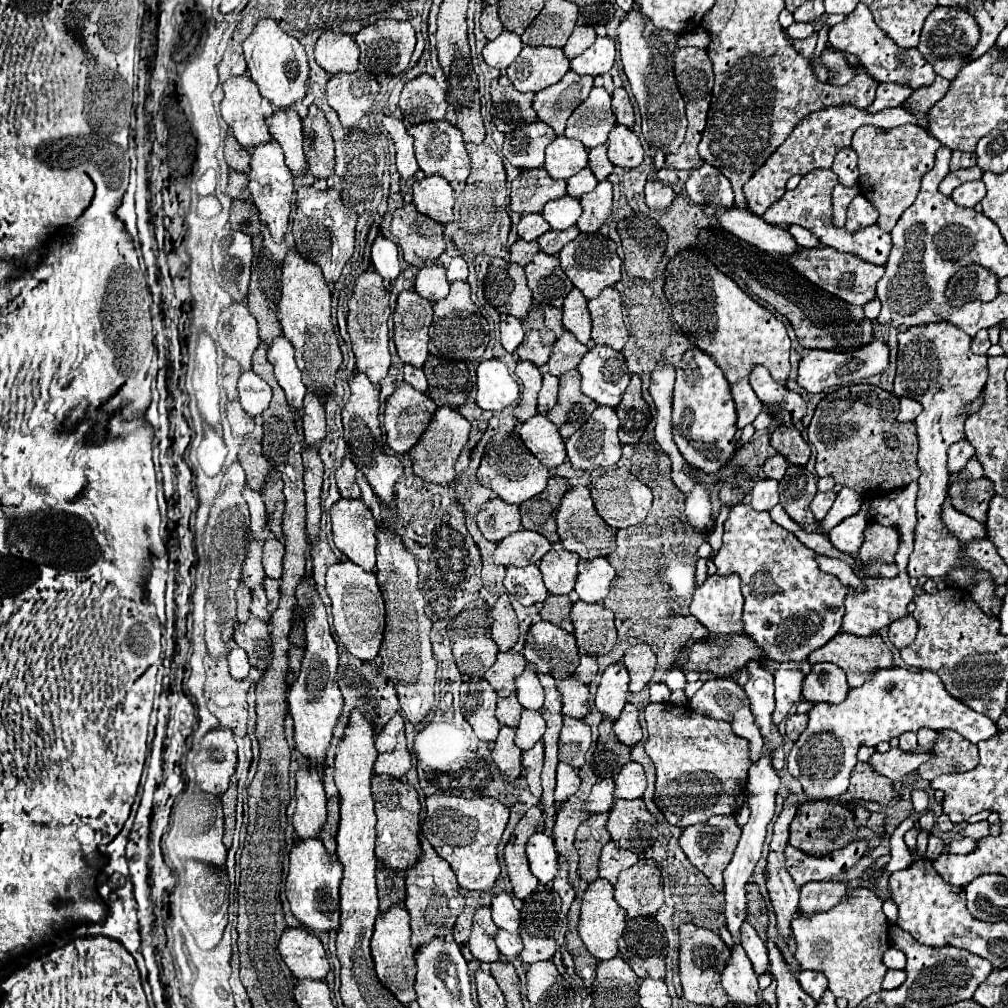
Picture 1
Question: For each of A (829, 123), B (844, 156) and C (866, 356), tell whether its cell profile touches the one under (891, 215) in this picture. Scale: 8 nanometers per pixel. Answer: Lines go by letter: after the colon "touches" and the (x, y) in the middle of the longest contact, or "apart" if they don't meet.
A: touches (879, 127)
B: touches (857, 162)
C: apart

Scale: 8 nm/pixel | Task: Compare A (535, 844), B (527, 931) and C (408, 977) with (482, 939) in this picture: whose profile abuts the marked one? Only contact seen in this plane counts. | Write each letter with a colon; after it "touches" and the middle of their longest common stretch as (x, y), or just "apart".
A: apart
B: apart
C: apart

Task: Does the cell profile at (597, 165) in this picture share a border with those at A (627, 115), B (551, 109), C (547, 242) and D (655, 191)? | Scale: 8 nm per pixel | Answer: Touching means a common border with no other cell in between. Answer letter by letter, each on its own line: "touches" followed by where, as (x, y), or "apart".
A: apart
B: apart
C: apart
D: apart

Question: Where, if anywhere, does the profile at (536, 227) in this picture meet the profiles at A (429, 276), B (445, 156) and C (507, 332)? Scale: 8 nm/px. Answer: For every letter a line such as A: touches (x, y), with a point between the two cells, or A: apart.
A: apart
B: apart
C: apart

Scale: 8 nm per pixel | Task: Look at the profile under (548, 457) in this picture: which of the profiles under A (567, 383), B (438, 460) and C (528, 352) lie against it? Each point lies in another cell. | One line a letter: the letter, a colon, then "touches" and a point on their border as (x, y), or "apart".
A: touches (555, 426)
B: apart
C: apart

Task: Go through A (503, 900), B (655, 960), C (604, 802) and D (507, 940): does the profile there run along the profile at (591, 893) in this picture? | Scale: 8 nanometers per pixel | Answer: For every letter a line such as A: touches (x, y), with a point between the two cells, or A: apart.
A: apart
B: touches (621, 936)
C: apart
D: apart

